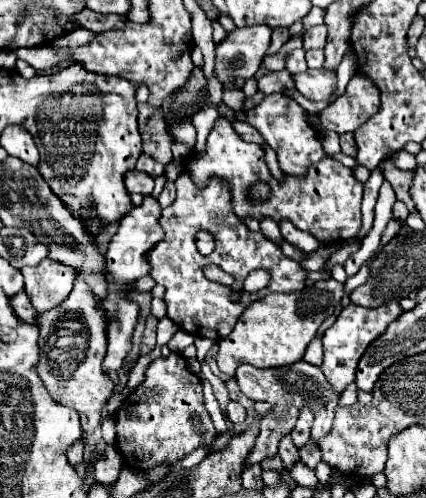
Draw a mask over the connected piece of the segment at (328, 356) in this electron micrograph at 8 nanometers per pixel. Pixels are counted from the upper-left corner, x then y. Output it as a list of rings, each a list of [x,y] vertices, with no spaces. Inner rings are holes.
[[[389,301],[377,309],[367,309],[361,305],[353,305],[349,303],[341,315],[337,317],[337,321],[323,333],[323,347],[325,347],[325,357],[323,357],[323,373],[327,375],[331,387],[335,387],[335,391],[343,391],[349,383],[355,381],[355,369],[357,363],[361,359],[361,355],[365,353],[365,349],[385,333],[387,325],[393,323],[399,315],[403,313],[399,301]]]

